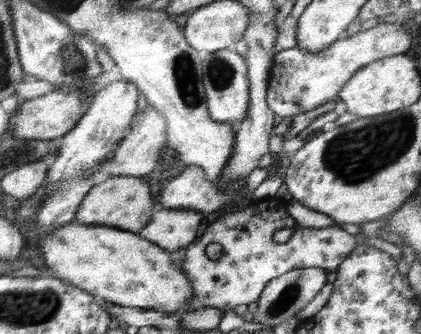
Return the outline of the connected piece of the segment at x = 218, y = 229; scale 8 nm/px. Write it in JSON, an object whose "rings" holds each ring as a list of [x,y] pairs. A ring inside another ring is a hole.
{"rings":[[[274,198],[254,201],[208,224],[202,236],[185,247],[186,256],[181,269],[189,276],[195,290],[190,310],[212,306],[225,311],[240,304],[257,302],[272,280],[294,269],[316,267],[330,274],[347,260],[358,244],[360,241],[339,224],[325,228],[302,228],[302,224],[298,226],[294,218],[290,218],[284,206],[276,206]],[[284,228],[292,230],[289,240],[275,242],[272,237],[274,232]],[[212,242],[223,246],[220,259],[212,260],[206,255],[205,248]]]}

